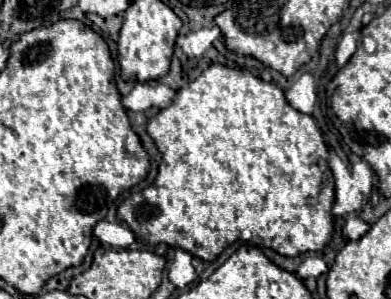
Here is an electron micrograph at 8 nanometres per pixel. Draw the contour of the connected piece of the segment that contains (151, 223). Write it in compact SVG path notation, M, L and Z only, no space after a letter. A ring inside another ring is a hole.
M213 63L211 67L207 67L195 81L191 81L189 85L181 87L177 91L175 101L159 111L147 125L147 133L155 139L163 161L159 167L159 175L155 179L155 183L141 191L141 193L133 193L129 199L125 199L121 203L121 207L117 209L117 217L121 221L125 221L129 225L129 229L135 233L135 237L139 241L143 241L145 245L159 245L159 243L167 243L171 247L181 247L185 251L189 251L191 255L203 259L203 261L215 261L217 255L233 245L235 241L245 241L257 247L269 247L275 249L277 253L285 255L285 257L297 257L309 251L321 251L333 235L333 201L335 201L335 183L333 183L333 173L327 165L327 157L329 157L329 149L323 141L321 131L315 125L315 119L311 115L305 113L297 113L297 109L293 109L287 101L285 101L285 93L279 85L275 83L265 83L259 77L251 75L245 69L239 67L225 67L221 63Z

